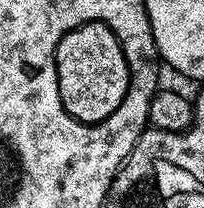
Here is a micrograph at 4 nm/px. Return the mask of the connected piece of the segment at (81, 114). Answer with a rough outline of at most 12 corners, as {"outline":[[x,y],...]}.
{"outline":[[109,25],[74,27],[56,48],[58,91],[75,121],[97,125],[128,93]]}

